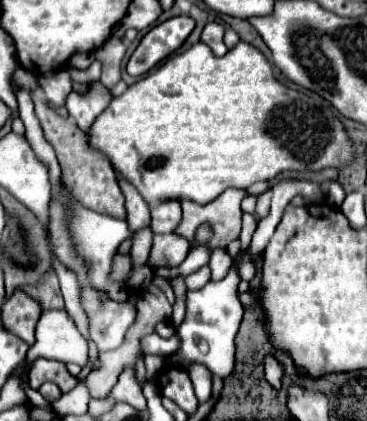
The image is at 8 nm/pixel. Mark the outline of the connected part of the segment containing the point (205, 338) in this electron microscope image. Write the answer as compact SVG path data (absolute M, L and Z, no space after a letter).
M233 265L229 275L217 283L209 281L203 289L187 291L185 295L185 321L176 329L181 337L181 349L170 355L171 363L179 367L187 367L189 363L197 361L211 369L213 373L213 397L221 395L223 379L233 371L233 355L235 355L235 335L243 317L243 305L237 297L239 275L237 267Z

